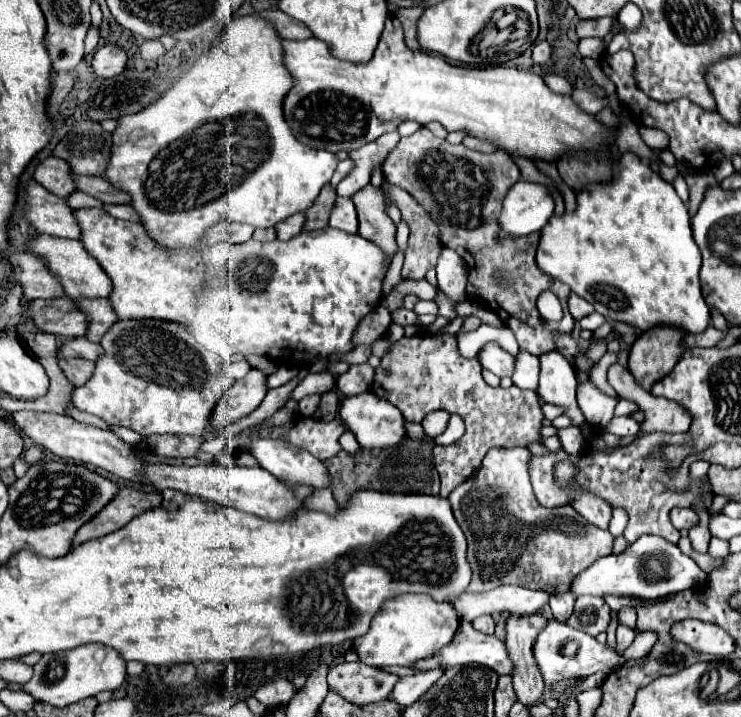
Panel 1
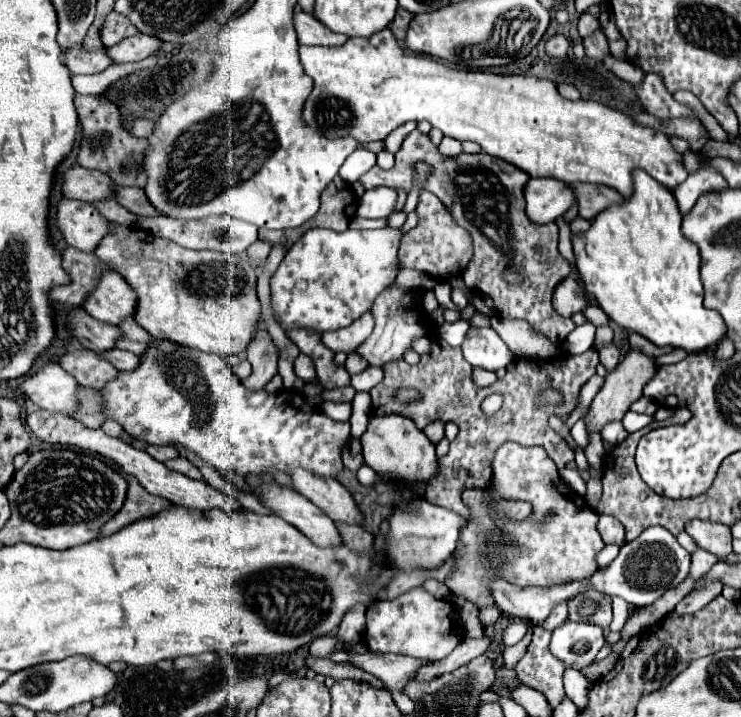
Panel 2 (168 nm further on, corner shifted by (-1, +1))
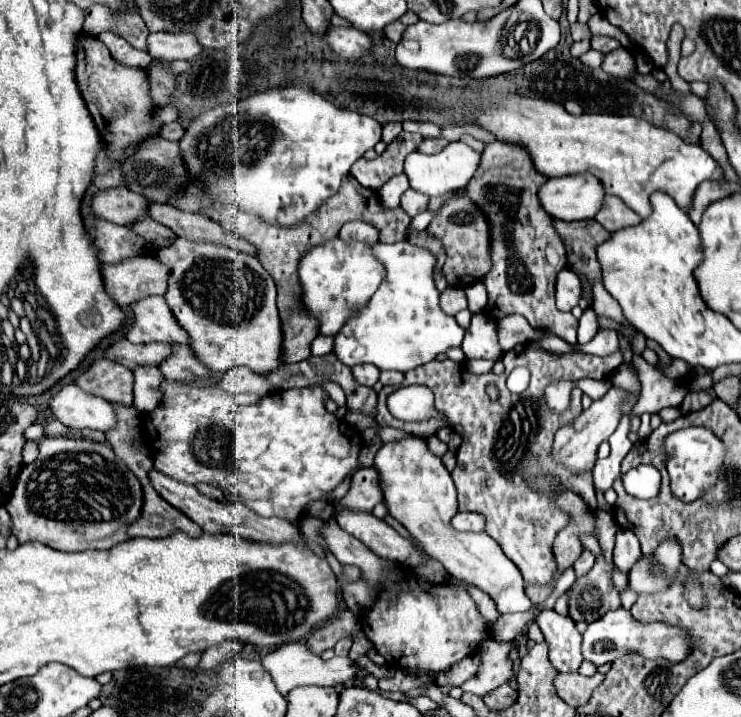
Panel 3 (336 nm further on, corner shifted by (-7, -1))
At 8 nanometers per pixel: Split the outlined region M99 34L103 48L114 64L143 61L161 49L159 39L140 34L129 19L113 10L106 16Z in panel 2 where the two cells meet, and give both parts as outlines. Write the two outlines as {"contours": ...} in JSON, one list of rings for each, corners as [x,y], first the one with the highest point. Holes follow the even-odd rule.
{"contours":[[[[113,10],[106,16],[106,20],[99,30],[103,48],[113,47],[122,39],[136,33],[139,33],[139,31],[132,25],[131,21]]],[[[139,32],[122,39],[113,47],[105,48],[105,52],[114,64],[135,63],[159,53],[160,47],[161,41],[159,39]]]]}

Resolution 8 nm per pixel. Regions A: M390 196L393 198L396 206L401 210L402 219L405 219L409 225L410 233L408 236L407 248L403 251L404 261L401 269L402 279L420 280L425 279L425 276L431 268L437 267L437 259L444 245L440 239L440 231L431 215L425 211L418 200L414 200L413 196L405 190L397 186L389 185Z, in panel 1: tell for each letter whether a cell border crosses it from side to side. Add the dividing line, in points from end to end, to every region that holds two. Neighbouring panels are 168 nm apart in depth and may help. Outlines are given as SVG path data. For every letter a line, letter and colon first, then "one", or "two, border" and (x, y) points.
A: one

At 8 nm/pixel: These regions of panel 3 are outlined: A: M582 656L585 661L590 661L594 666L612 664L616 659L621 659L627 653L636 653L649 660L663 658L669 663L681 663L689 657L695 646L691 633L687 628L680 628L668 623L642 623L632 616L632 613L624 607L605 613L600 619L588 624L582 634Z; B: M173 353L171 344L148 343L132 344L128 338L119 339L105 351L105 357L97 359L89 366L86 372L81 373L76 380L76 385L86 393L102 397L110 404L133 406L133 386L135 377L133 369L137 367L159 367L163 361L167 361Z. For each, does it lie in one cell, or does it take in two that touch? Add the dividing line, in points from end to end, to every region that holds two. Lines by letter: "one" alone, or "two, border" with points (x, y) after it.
A: one
B: two, border (104, 358), (114, 360), (132, 371)

